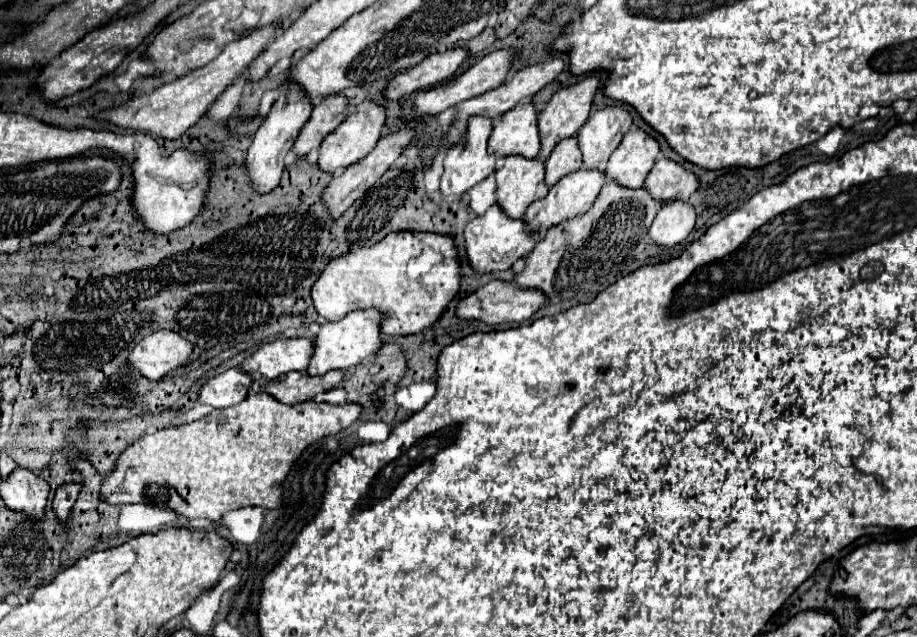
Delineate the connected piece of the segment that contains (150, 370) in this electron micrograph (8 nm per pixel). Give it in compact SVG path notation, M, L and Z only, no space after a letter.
M159 330L141 340L129 354L131 364L135 364L143 376L149 380L159 380L189 362L193 354L193 342L185 340L177 332Z

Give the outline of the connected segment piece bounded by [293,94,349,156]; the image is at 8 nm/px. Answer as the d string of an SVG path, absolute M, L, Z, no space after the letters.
M343 94L325 96L321 102L317 102L313 108L313 116L295 140L293 150L297 152L297 156L307 156L313 148L319 148L323 138L331 134L341 124L341 120L345 120L347 106L349 100Z

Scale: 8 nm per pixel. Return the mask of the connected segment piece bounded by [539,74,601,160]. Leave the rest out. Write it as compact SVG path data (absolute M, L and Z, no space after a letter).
M589 74L589 76L581 78L577 84L565 86L559 92L555 92L553 98L545 104L545 110L541 110L541 114L539 114L539 134L541 134L541 152L539 152L539 158L541 160L545 160L551 154L551 150L555 148L555 144L559 140L575 136L579 132L579 128L589 118L589 110L593 106L591 102L593 102L593 96L599 90L599 86L601 86L601 78L597 74Z

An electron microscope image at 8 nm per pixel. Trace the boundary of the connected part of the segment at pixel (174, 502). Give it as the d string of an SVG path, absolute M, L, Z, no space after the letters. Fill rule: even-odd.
M277 338L273 342L263 344L253 356L249 356L241 364L245 372L237 372L237 368L231 368L215 378L209 378L201 388L199 400L221 410L213 410L209 416L201 420L175 428L155 430L135 440L119 456L117 468L111 472L111 476L105 478L101 486L101 498L105 498L109 504L145 502L171 506L181 516L207 518L211 522L219 522L229 510L235 508L281 508L281 484L287 480L291 468L295 466L295 460L299 460L305 448L331 434L345 430L363 412L363 406L355 402L335 406L311 400L319 392L327 392L339 386L339 382L345 376L341 370L327 372L323 378L305 374L305 368L309 366L311 358L313 338ZM251 372L261 374L265 378L279 378L265 382L253 378ZM261 384L265 384L265 392L273 394L277 400L261 392ZM181 500L185 500L185 512L181 512Z

